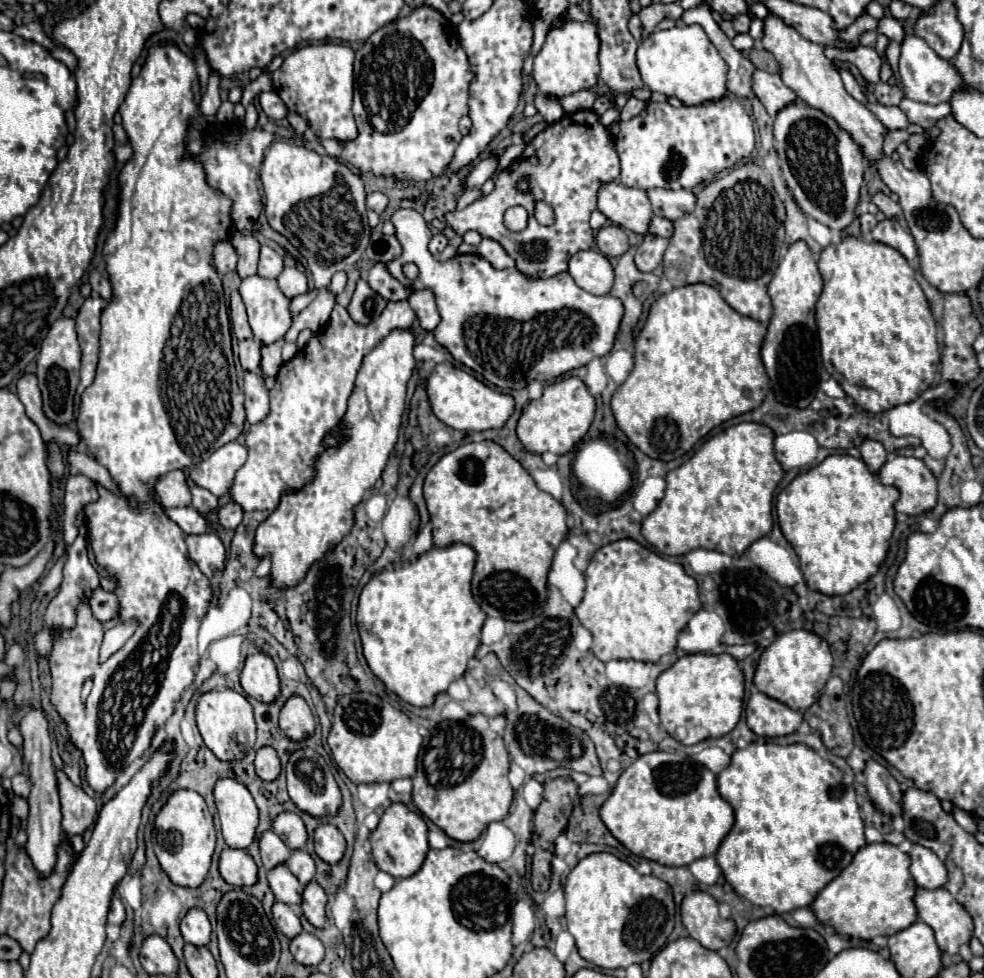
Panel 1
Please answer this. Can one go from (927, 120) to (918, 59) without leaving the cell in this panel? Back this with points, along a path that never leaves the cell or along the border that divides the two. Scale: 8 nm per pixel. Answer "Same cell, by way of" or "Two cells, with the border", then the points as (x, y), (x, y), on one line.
Two cells, with the border (906, 97), (910, 98), (911, 100), (916, 100), (917, 102), (924, 102), (927, 104), (940, 104), (943, 102), (949, 103)

